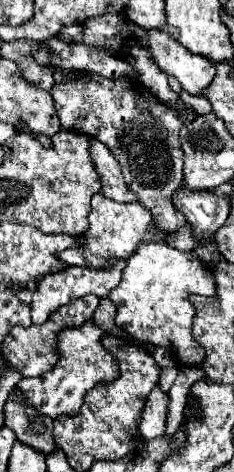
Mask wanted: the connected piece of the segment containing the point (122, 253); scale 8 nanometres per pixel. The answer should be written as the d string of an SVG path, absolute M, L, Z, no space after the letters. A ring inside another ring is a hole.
M95 194L93 198L93 210L89 214L89 230L85 232L87 238L79 238L79 242L71 250L63 250L59 254L61 260L65 260L71 266L93 266L93 268L105 268L109 266L109 260L113 258L129 258L137 246L141 244L143 234L147 232L151 224L151 212L143 204L119 204L103 194Z

